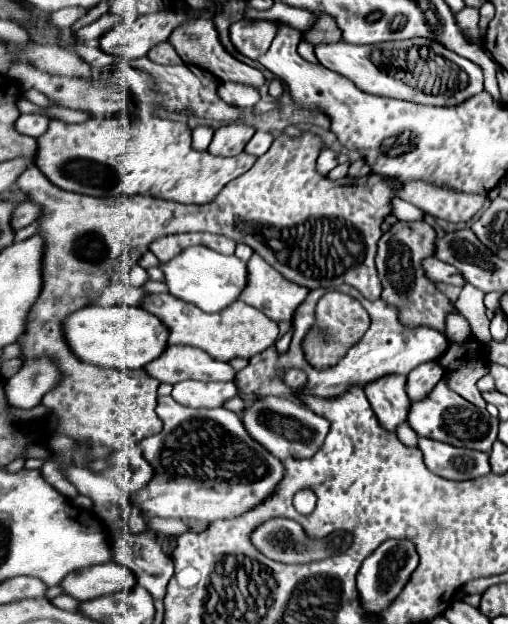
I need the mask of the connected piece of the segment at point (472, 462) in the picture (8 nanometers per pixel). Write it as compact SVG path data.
M419 440L425 466L447 480L471 480L491 472L489 454L469 448L455 448L435 440Z

